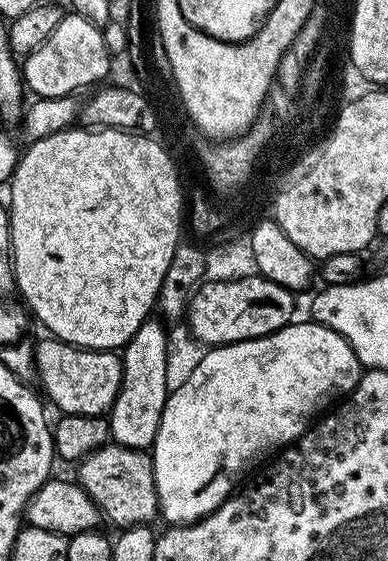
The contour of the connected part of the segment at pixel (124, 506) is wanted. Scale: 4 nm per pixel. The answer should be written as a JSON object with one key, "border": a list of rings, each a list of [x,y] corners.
{"border":[[[116,443],[99,447],[87,455],[76,466],[77,484],[91,495],[93,502],[106,518],[109,517],[117,527],[130,525],[149,525],[158,520],[157,487],[153,458],[144,449],[128,449]]]}

